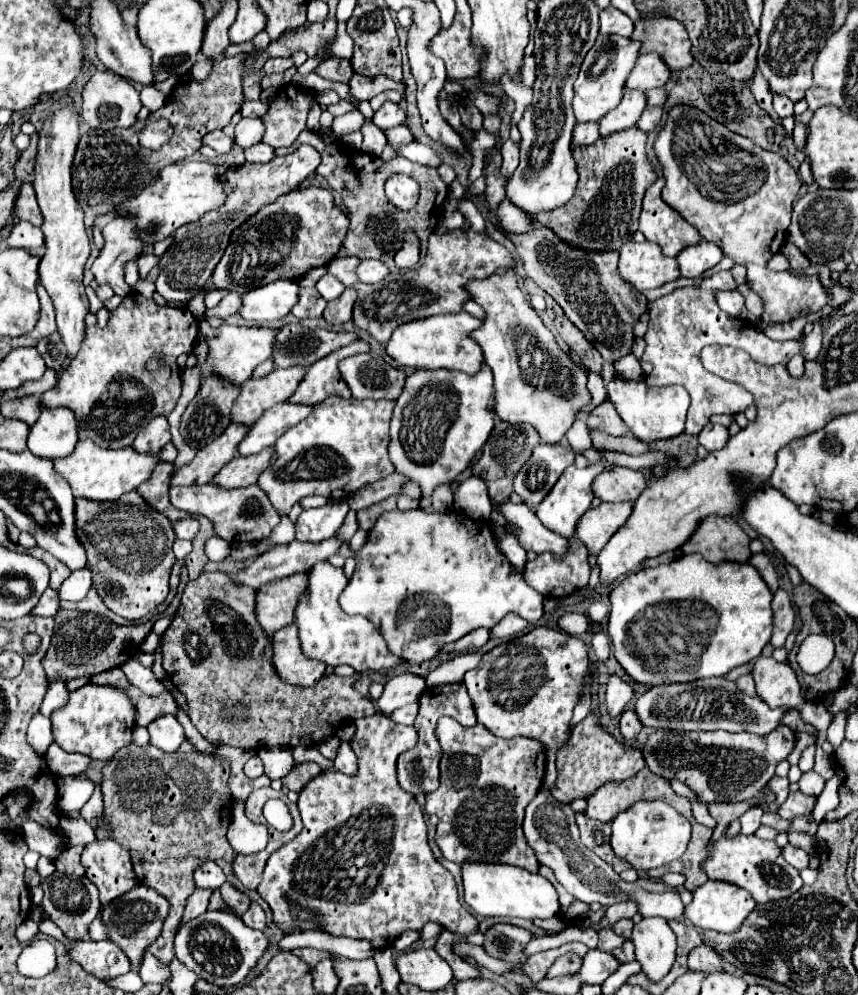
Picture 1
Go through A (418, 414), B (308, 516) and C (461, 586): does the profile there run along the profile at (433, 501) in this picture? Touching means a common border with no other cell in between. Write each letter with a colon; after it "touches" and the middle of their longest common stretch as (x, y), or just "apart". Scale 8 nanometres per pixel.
A: touches (436, 487)
B: apart
C: touches (434, 512)

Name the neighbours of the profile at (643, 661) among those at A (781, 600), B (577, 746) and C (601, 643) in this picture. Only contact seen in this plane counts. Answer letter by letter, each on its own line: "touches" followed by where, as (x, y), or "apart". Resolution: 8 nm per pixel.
A: touches (773, 618)
B: apart
C: touches (609, 639)

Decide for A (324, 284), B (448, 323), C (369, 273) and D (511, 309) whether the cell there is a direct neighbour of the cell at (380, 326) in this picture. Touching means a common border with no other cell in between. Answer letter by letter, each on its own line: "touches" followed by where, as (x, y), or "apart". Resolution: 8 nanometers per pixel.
A: touches (337, 278)
B: touches (420, 318)
C: touches (365, 282)
D: touches (475, 278)

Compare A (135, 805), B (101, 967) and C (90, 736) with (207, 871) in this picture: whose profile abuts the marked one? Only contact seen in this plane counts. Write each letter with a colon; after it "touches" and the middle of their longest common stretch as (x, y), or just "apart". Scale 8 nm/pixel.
A: touches (196, 869)
B: apart
C: apart

